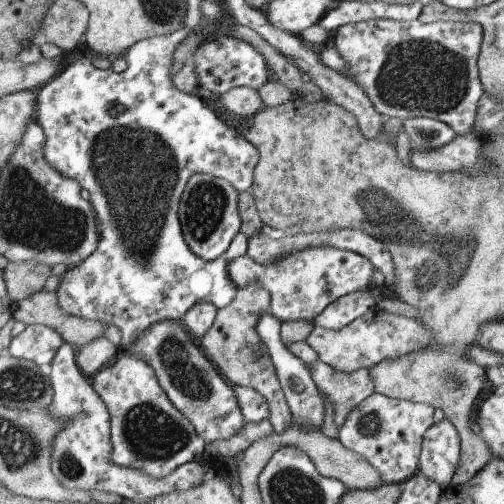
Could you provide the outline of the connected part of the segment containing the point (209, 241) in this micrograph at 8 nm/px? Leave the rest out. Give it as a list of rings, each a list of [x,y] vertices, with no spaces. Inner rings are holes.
[[[196,174],[191,182],[188,182],[188,188],[180,204],[180,216],[183,219],[188,244],[204,260],[212,262],[224,257],[224,254],[231,250],[235,238],[242,232],[239,195],[239,190],[236,190],[232,182],[214,174]]]

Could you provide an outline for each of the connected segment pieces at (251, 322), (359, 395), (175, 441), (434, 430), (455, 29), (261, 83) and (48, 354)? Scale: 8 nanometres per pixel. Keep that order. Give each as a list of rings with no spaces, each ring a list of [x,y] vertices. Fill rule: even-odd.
[[[261,284],[239,287],[239,294],[233,304],[219,311],[216,324],[208,332],[202,346],[212,360],[220,368],[223,376],[232,385],[252,387],[266,396],[271,412],[271,422],[280,434],[288,432],[294,424],[293,410],[280,380],[278,368],[273,360],[270,346],[264,342],[262,334],[258,332],[258,324],[264,314],[274,314],[273,294]]]
[[[322,361],[312,362],[306,366],[320,394],[332,402],[334,422],[338,428],[347,420],[348,414],[351,414],[360,402],[374,392],[374,380],[368,368],[360,368],[356,372],[344,374]]]
[[[123,353],[114,365],[98,372],[92,381],[110,409],[112,442],[114,442],[112,460],[117,465],[144,470],[148,476],[154,478],[166,478],[185,464],[203,460],[207,442],[198,434],[198,429],[191,419],[170,400],[150,362],[139,356]]]
[[[448,418],[432,424],[422,438],[417,472],[440,486],[452,485],[460,464],[460,444],[458,431]]]
[[[372,18],[344,24],[334,31],[334,48],[346,62],[345,70],[340,73],[364,90],[380,114],[400,121],[414,117],[436,119],[450,126],[458,136],[477,133],[478,102],[484,96],[477,65],[484,36],[480,24],[473,21],[423,23],[418,19],[414,22],[396,22]]]
[[[225,36],[220,40],[204,43],[196,53],[194,62],[200,85],[221,95],[242,86],[248,86],[252,90],[264,90],[264,86],[268,86],[268,78],[272,78],[272,74],[276,75],[276,70],[272,69],[272,62],[268,62],[254,44],[236,37]]]
[[[46,325],[29,326],[10,342],[7,352],[40,366],[52,366],[59,349],[64,346],[63,333]]]

